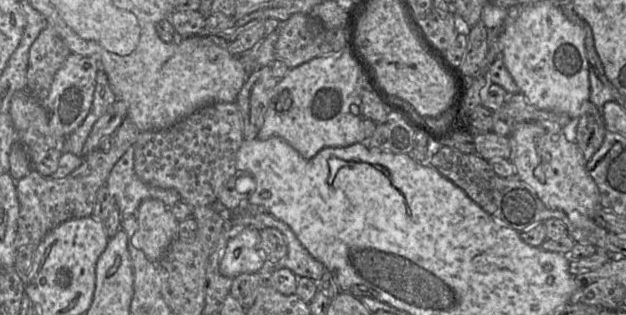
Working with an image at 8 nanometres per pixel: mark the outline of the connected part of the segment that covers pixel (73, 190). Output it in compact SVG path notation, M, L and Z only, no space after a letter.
M127 116L113 137L109 151L96 150L83 158L81 165L71 174L61 179L44 177L32 169L24 178L16 182L20 204L16 249L26 246L38 246L44 237L63 222L73 218L91 216L96 203L97 191L106 184L111 170L127 149L135 144L141 131Z

